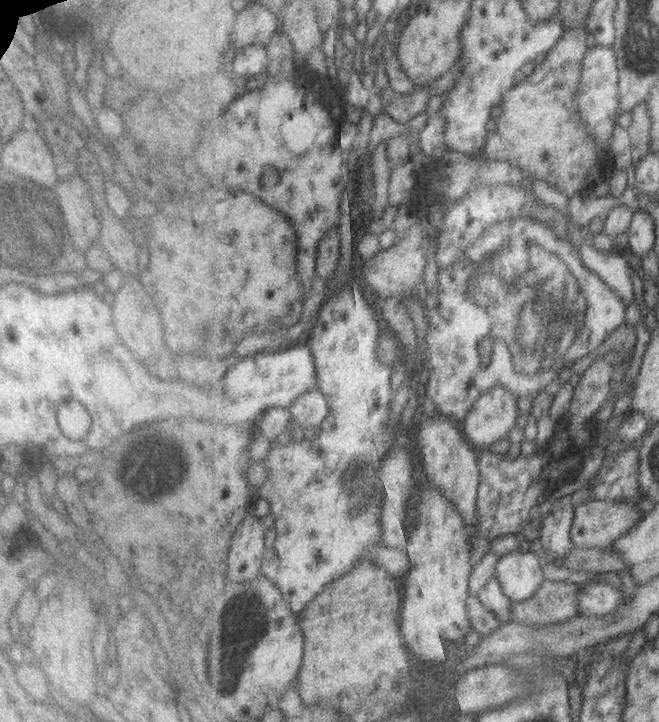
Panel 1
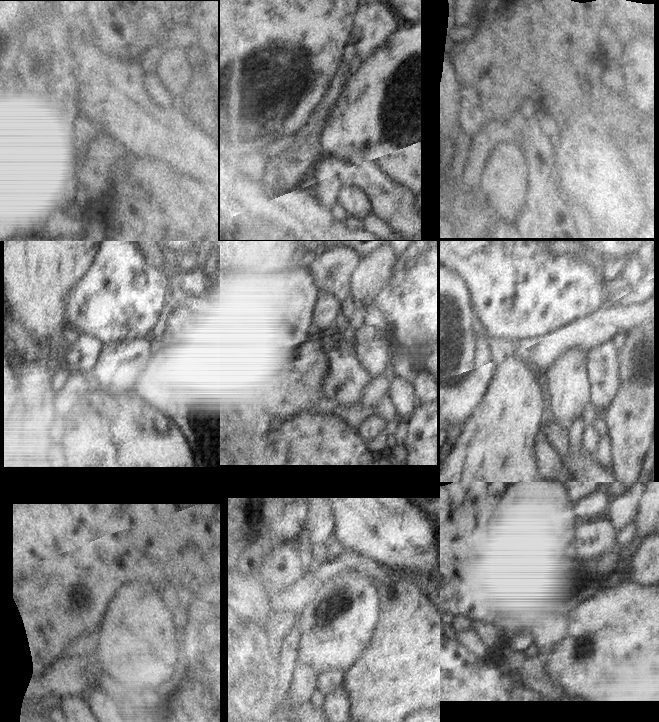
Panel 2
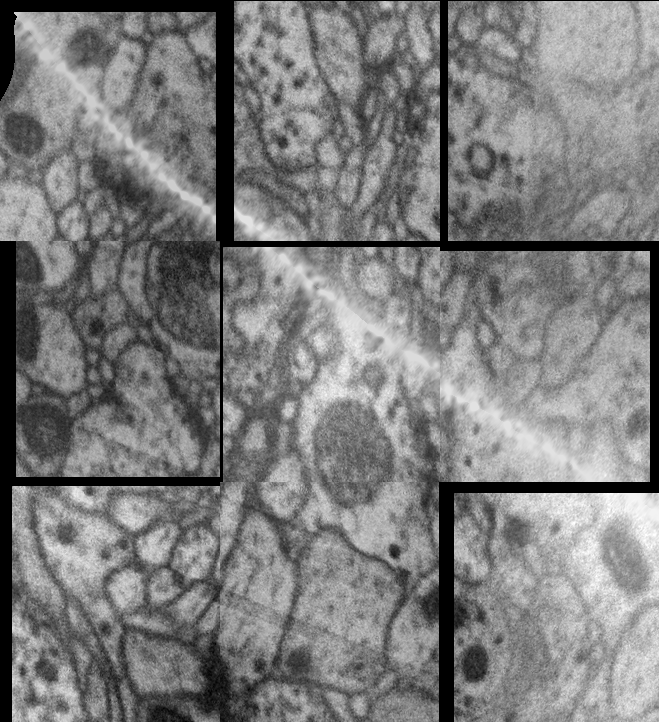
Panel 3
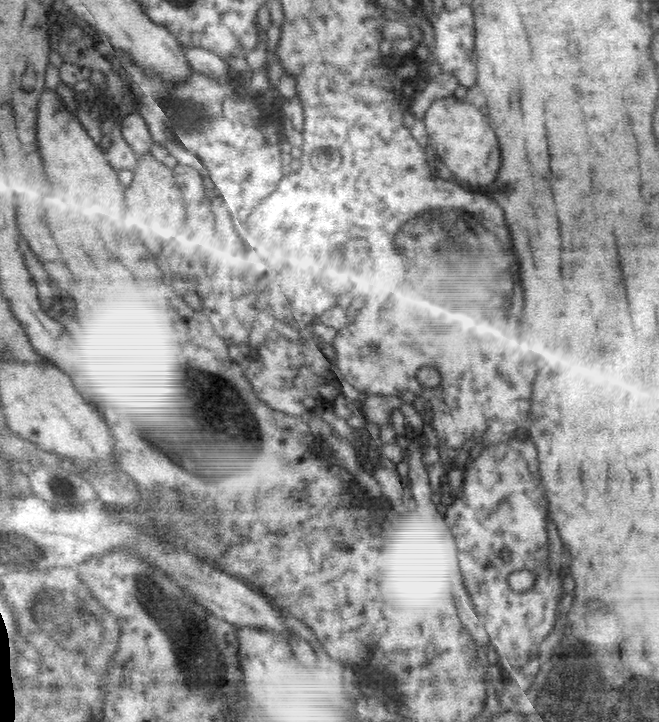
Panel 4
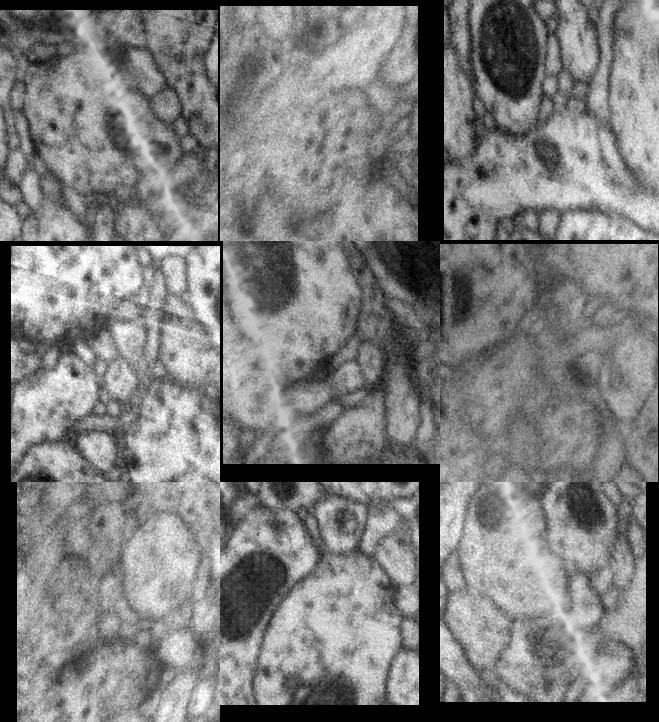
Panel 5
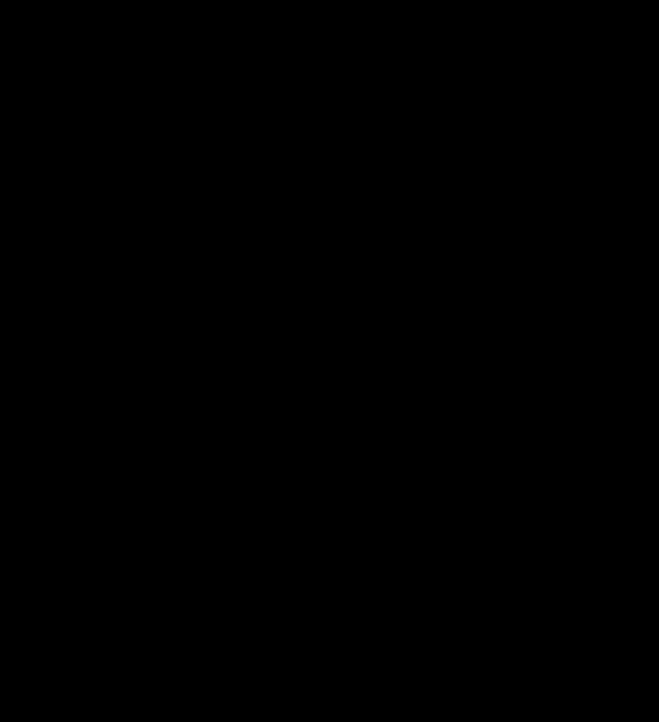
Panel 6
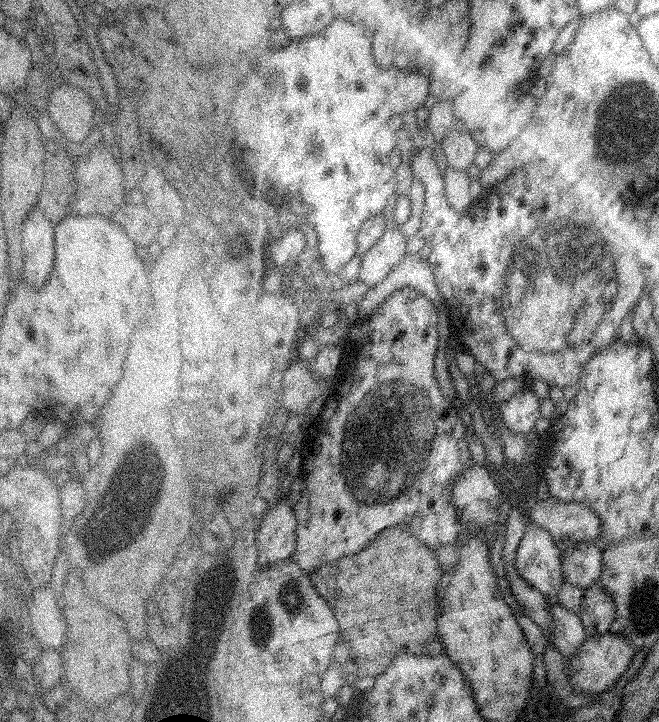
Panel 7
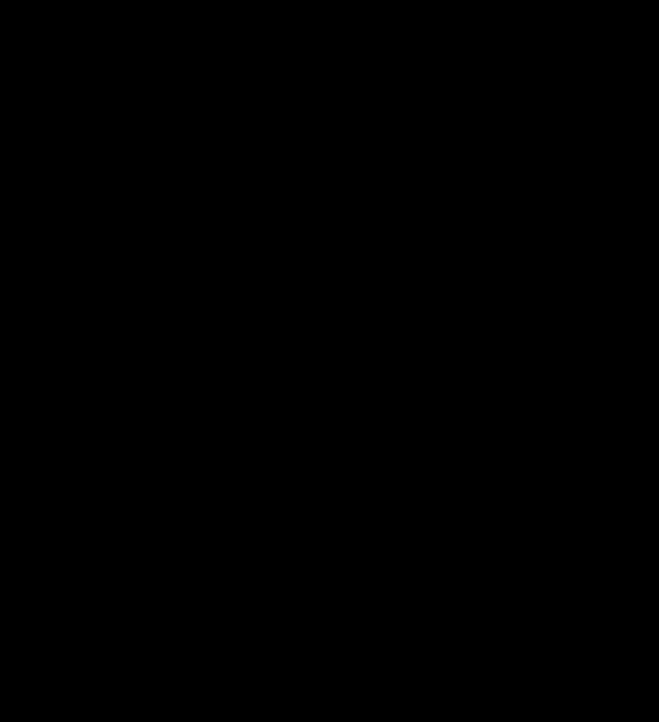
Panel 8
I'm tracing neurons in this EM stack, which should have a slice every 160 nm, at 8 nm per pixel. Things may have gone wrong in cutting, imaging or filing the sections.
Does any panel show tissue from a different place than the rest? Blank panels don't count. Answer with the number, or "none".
4

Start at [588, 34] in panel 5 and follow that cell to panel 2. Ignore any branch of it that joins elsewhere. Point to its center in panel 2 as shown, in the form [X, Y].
[570, 388]

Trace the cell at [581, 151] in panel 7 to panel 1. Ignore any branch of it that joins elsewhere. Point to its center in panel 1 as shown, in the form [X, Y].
[541, 130]

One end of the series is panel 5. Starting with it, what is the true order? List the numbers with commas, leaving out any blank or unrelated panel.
5, 2, 1, 3, 7

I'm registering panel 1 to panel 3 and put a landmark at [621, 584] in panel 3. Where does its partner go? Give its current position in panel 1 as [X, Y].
[90, 596]

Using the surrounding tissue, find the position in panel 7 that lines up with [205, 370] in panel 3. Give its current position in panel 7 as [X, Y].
[556, 376]

